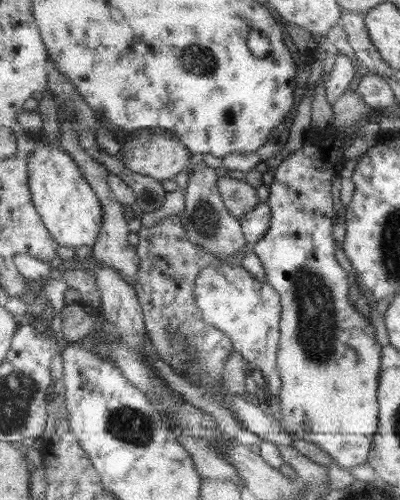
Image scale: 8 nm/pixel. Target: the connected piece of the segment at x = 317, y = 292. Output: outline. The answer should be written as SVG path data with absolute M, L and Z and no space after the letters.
M343 125L343 127L335 126L326 129L324 135L320 135L320 141L314 143L316 151L307 151L306 146L301 146L297 150L290 153L287 158L278 159L276 162L276 169L273 171L273 182L269 187L269 197L267 199L268 205L271 207L271 226L268 233L256 243L253 244L253 252L260 259L261 265L265 271L265 279L269 285L274 287L275 291L281 296L283 311L281 321L281 344L278 353L278 369L283 381L280 399L280 414L282 415L281 425L282 431L293 435L295 439L308 440L317 443L321 448L324 448L333 458L336 465L344 469L352 471L355 467L368 463L370 454L373 451L373 437L380 429L381 408L379 405L379 385L381 382L382 369L382 345L376 341L376 329L374 325L370 325L370 321L352 305L350 301L350 279L348 273L342 269L342 265L338 263L334 251L336 251L337 241L332 237L332 229L334 229L334 217L336 217L336 209L334 209L334 197L332 197L332 179L339 175L342 171L342 164L347 161L344 158L344 151L348 151L354 143L357 131L357 125Z

